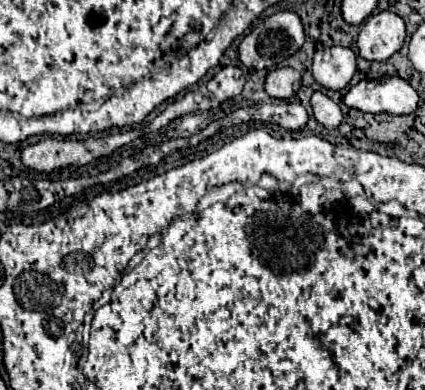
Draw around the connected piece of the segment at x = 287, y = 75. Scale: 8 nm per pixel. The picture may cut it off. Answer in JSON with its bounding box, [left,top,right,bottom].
[266,67,300,99]

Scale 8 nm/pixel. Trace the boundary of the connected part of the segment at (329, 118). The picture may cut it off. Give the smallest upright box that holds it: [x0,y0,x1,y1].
[310,91,342,129]

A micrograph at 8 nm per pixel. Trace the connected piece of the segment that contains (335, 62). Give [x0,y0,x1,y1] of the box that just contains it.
[312,47,356,91]

